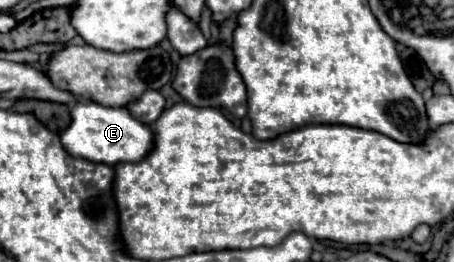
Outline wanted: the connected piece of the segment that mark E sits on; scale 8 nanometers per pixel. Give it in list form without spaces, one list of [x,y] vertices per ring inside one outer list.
[[[76,103],[70,109],[72,123],[60,135],[64,149],[74,157],[84,157],[94,163],[118,165],[118,163],[138,163],[154,149],[154,131],[148,123],[138,121],[126,107],[102,107],[96,103]]]

